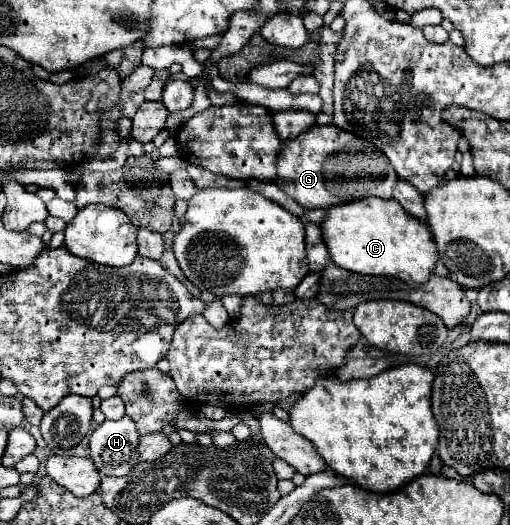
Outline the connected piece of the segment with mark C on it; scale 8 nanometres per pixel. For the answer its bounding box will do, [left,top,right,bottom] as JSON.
[322,196,438,286]

